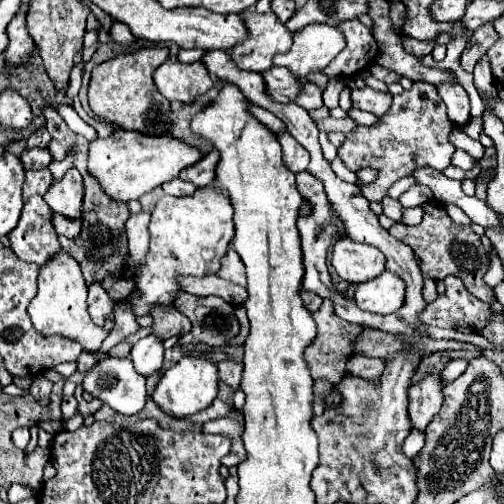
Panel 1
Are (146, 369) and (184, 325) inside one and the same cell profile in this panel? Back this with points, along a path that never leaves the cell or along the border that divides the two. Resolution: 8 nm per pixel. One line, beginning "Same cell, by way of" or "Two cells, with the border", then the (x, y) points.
Two cells, with the border (132, 345), (134, 345), (141, 337), (146, 337), (147, 335), (157, 336), (158, 338), (161, 338), (163, 341)

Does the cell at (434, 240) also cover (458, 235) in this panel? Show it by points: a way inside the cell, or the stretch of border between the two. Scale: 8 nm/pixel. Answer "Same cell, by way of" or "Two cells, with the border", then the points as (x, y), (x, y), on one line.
Same cell, by way of (446, 237)

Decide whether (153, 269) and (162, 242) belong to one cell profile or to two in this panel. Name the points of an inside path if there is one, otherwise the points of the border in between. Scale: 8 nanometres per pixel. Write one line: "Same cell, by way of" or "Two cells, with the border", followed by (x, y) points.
Same cell, by way of (159, 256)

